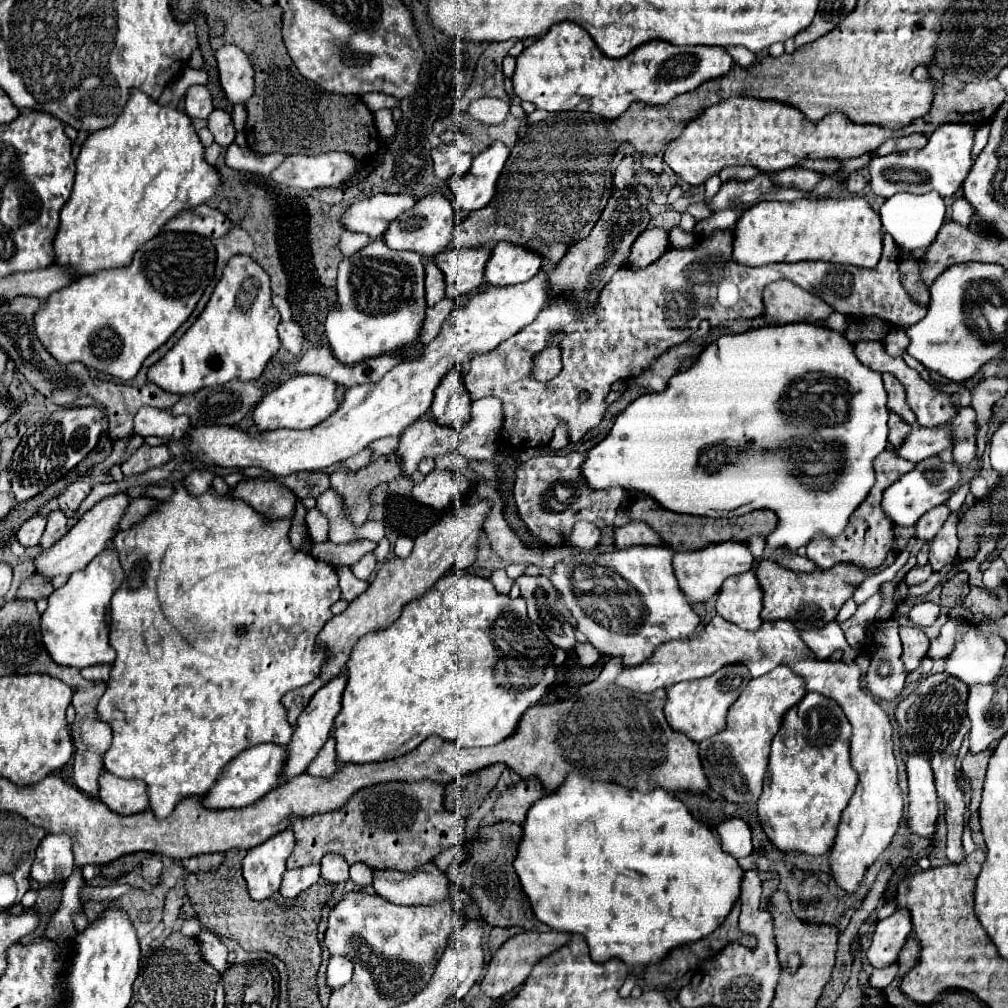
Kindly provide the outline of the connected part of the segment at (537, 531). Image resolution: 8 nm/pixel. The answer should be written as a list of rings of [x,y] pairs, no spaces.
[[[568,453],[568,455],[544,455],[534,457],[522,463],[516,469],[514,481],[514,501],[518,513],[526,527],[538,537],[544,545],[566,545],[574,523],[586,519],[600,529],[612,525],[618,507],[622,505],[626,491],[622,487],[610,489],[590,489],[582,475],[582,465],[586,461],[586,453]]]

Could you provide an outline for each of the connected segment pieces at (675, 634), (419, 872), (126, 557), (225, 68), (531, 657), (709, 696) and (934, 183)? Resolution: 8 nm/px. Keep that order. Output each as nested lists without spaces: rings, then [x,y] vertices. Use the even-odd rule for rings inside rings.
[[[632,545],[626,549],[614,549],[612,553],[604,553],[588,561],[564,559],[554,565],[550,581],[586,639],[602,655],[620,655],[624,665],[640,665],[642,661],[650,659],[662,643],[686,639],[700,623],[700,617],[692,611],[690,603],[684,599],[678,587],[672,571],[672,551],[664,545]]]
[[[432,861],[414,869],[376,869],[374,891],[396,905],[432,905],[448,897],[448,877]]]
[[[178,483],[174,497],[170,501],[162,501],[160,507],[142,525],[138,525],[136,544],[130,551],[131,554],[126,554],[127,549],[124,542],[124,540],[128,540],[126,537],[128,531],[119,530],[114,537],[114,547],[119,553],[124,572],[130,571],[134,561],[146,559],[148,561],[146,577],[150,577],[150,585],[146,585],[146,589],[138,589],[138,593],[130,591],[126,585],[122,585],[122,589],[118,589],[118,593],[114,593],[114,601],[112,601],[112,609],[110,609],[110,617],[112,617],[110,645],[116,649],[118,657],[110,671],[108,689],[98,703],[100,717],[106,719],[114,731],[114,741],[104,757],[104,765],[106,765],[106,771],[110,771],[118,777],[146,781],[148,793],[150,793],[150,811],[154,815],[158,815],[158,819],[170,817],[176,801],[180,801],[182,797],[208,793],[216,785],[218,777],[222,775],[222,769],[244,749],[254,747],[258,743],[268,743],[268,741],[286,745],[292,739],[294,727],[288,723],[286,709],[282,707],[282,697],[288,691],[304,687],[318,677],[326,651],[324,651],[324,647],[316,647],[316,637],[322,631],[322,627],[326,625],[326,621],[332,619],[330,607],[340,599],[340,587],[338,587],[336,569],[330,563],[320,563],[308,551],[292,549],[292,545],[288,541],[288,529],[290,529],[290,519],[264,523],[264,517],[260,513],[256,513],[254,509],[250,509],[242,501],[234,501],[228,495],[226,497],[214,495],[214,491],[206,491],[200,497],[192,497],[184,491],[182,483]],[[240,625],[244,625],[248,629],[248,633],[244,637],[236,635],[236,627],[240,627]]]
[[[224,45],[216,53],[220,85],[230,103],[246,103],[254,95],[254,71],[246,53],[236,45]]]
[[[448,573],[448,575],[440,577],[436,581],[434,589],[430,589],[430,593],[426,593],[422,599],[416,599],[416,601],[410,601],[408,605],[404,605],[400,617],[394,623],[390,623],[386,629],[372,631],[372,633],[364,635],[358,641],[358,645],[354,647],[346,669],[348,669],[348,685],[342,695],[342,709],[334,721],[336,755],[338,755],[340,763],[374,763],[380,759],[382,761],[396,759],[396,757],[402,757],[402,755],[410,753],[412,749],[416,749],[430,735],[440,735],[448,741],[454,741],[458,747],[496,745],[498,741],[504,741],[508,737],[508,733],[514,733],[524,711],[530,705],[538,703],[546,695],[548,687],[554,683],[554,677],[556,677],[554,645],[542,633],[542,629],[528,617],[524,597],[512,599],[508,595],[500,595],[500,593],[496,593],[494,585],[488,579],[476,577],[476,575],[466,575],[466,573]]]
[[[734,663],[734,665],[722,667],[720,671],[716,671],[710,677],[676,683],[668,689],[668,701],[664,707],[666,721],[670,723],[672,729],[686,733],[694,743],[702,743],[704,739],[708,739],[724,729],[728,707],[740,697],[740,693],[746,689],[750,679],[752,679],[752,675],[748,673],[748,669],[740,663]]]
[[[944,123],[930,135],[928,145],[924,149],[872,157],[868,165],[872,193],[882,199],[888,199],[900,191],[918,193],[918,195],[936,191],[942,199],[952,197],[954,193],[960,191],[966,175],[970,173],[974,165],[974,159],[972,159],[974,131],[976,127],[968,123]]]

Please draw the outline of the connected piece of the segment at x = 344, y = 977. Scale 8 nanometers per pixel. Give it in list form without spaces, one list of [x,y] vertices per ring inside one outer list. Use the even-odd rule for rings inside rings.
[[[330,957],[326,969],[326,987],[328,991],[342,989],[346,981],[352,979],[352,965],[344,957]]]

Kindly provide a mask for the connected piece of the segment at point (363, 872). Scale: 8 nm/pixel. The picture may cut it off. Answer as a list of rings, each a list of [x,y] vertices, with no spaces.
[[[354,863],[350,867],[350,879],[358,885],[368,885],[372,883],[372,869],[366,867],[364,863]]]

